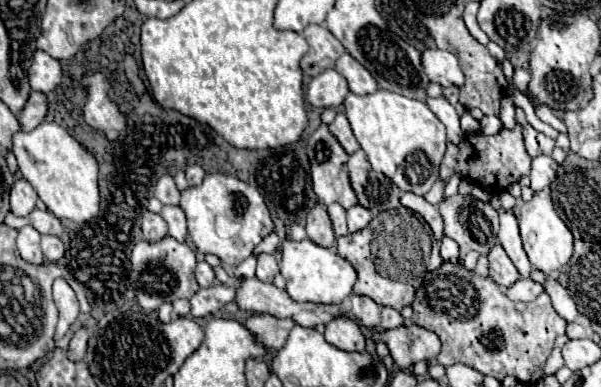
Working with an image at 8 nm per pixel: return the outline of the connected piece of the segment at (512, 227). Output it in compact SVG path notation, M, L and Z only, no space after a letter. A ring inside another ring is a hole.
M499 210L499 220L501 220L499 242L505 248L505 252L511 258L511 262L521 272L521 276L527 278L529 272L531 272L531 264L529 264L529 258L527 258L527 254L523 250L523 244L521 244L517 218L515 218L515 214L511 210Z

